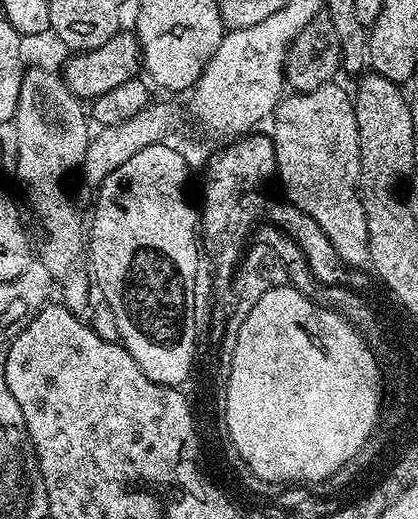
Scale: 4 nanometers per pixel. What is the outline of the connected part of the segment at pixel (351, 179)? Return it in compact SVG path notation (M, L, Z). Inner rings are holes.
M329 83L318 87L309 93L293 92L292 97L285 96L277 105L274 116L271 118L270 136L273 141L273 147L276 149L276 172L278 181L284 184L283 196L287 198L291 204L297 205L306 215L310 215L310 219L314 219L314 223L318 223L318 227L322 227L322 231L326 231L326 239L330 239L330 243L334 243L334 251L338 251L338 255L342 255L342 259L348 265L364 267L369 264L368 256L370 255L370 243L368 242L368 232L366 231L366 215L364 214L364 204L360 201L358 186L360 184L360 167L359 167L359 131L356 122L356 106L353 98L337 83Z

